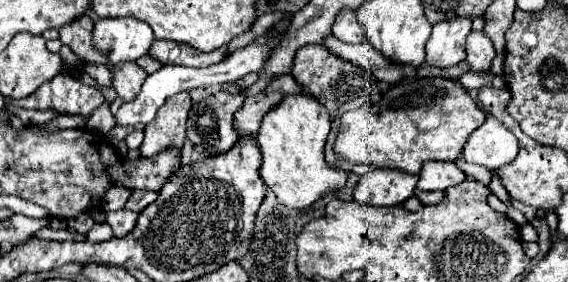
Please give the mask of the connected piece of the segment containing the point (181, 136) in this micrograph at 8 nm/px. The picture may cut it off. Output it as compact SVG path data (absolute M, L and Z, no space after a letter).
M189 92L167 98L167 102L159 108L153 122L145 126L145 140L139 148L141 156L145 158L155 156L167 146L181 148L185 140L185 122L189 110L191 110Z

